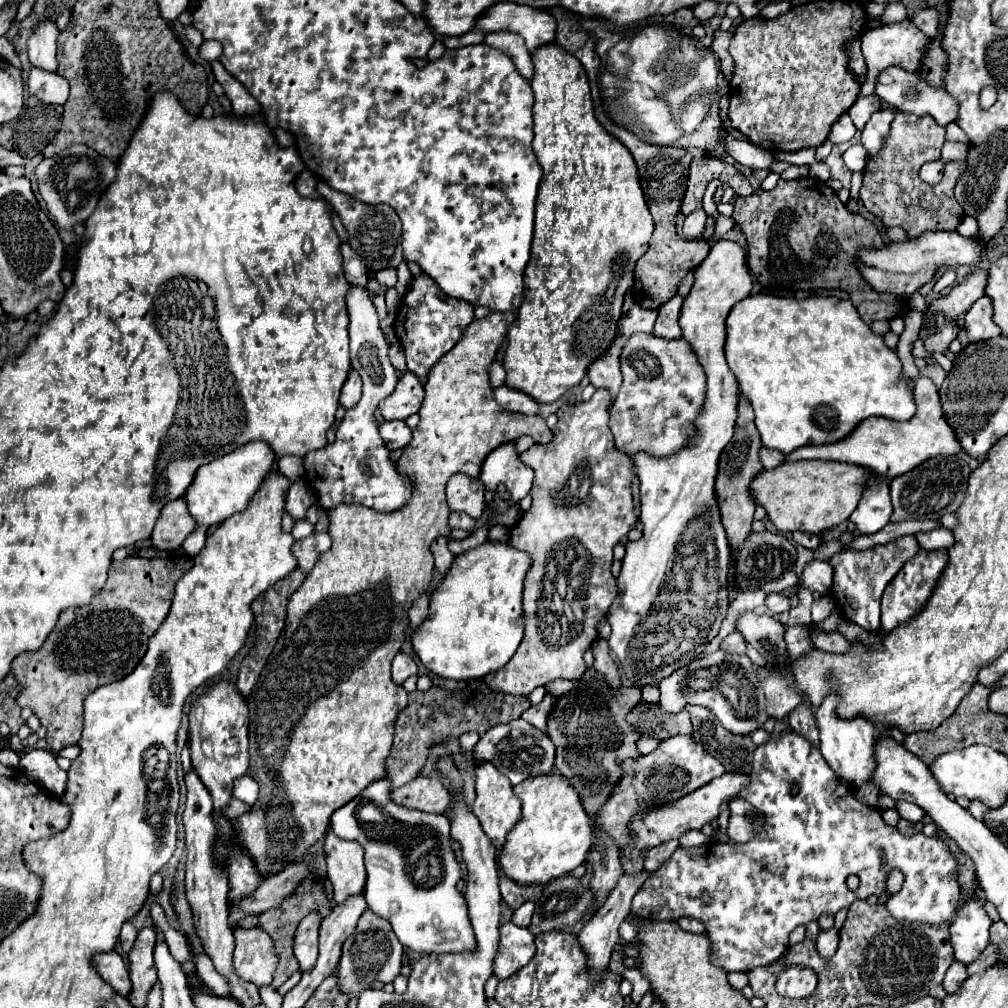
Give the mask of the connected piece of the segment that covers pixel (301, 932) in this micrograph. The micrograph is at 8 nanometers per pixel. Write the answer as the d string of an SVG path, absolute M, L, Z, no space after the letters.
M316 912L308 914L298 930L296 930L296 940L294 940L294 956L300 962L300 970L306 972L316 964L316 956L318 956L318 932L320 932L320 924L322 924L322 916Z

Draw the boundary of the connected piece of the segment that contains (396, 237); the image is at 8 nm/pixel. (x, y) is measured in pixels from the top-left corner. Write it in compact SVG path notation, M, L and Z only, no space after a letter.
M318 182L316 190L338 212L338 216L340 216L346 232L348 232L348 240L350 240L352 250L366 262L370 272L384 270L384 268L398 268L398 264L404 260L402 248L400 248L400 244L402 244L402 224L400 224L398 214L390 206L386 206L386 204L374 206L374 204L358 202L352 196L346 196L346 194L332 190L324 182Z

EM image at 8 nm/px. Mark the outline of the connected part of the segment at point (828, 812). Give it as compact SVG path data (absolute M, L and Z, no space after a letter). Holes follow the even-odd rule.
M782 734L780 740L772 740L772 742L766 742L762 746L756 748L754 752L754 760L752 760L752 782L748 784L748 788L744 792L740 792L740 798L752 802L756 808L760 808L760 812L764 812L766 816L766 824L764 824L764 832L756 834L750 842L746 844L720 844L720 842L708 842L708 844L702 844L698 848L678 848L672 858L668 862L664 862L656 872L650 874L650 878L644 882L644 888L636 894L636 900L632 900L632 912L642 916L642 918L652 918L652 920L678 920L682 916L690 916L690 918L696 918L700 920L704 926L706 926L706 936L710 938L712 942L712 962L722 966L724 970L728 972L750 972L752 968L756 966L764 966L764 964L772 964L776 962L784 950L788 950L788 934L796 928L796 926L806 926L808 922L814 922L818 920L822 914L830 914L830 916L836 916L842 908L850 908L856 900L868 900L872 894L874 896L882 896L882 892L886 892L886 880L888 880L888 874L898 868L902 874L904 874L904 882L902 882L902 888L900 892L896 894L888 894L886 898L886 908L888 912L892 914L894 920L898 922L920 922L920 924L928 924L928 926L938 926L942 922L948 922L948 930L950 930L950 942L952 942L952 948L954 948L954 958L962 964L970 964L976 960L976 956L986 948L988 944L988 930L992 926L992 920L988 918L988 912L984 908L984 900L982 900L982 892L976 892L974 896L964 896L962 894L962 886L958 882L958 858L954 856L954 852L948 848L948 844L944 840L940 840L938 836L924 836L922 832L920 834L914 834L914 836L904 836L898 832L898 828L894 826L888 826L884 820L882 820L882 812L878 808L872 808L868 804L862 804L856 794L854 794L854 786L850 782L846 782L844 778L840 778L824 760L824 756L820 754L820 750L808 742L804 736L800 734ZM880 850L886 852L886 860L888 864L882 868L880 866ZM850 874L856 874L860 878L860 888L856 892L850 892L848 886L846 886L846 878ZM702 892L708 892L710 894L710 904L706 906L702 900L700 900L700 894Z

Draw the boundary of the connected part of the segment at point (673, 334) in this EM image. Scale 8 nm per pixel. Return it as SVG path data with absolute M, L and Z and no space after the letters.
M676 294L672 300L668 300L666 304L662 304L658 308L658 320L654 324L654 334L656 336L662 336L662 338L680 338L682 332L680 332L680 326L678 326L678 316L680 316L680 310L682 310L682 296Z

